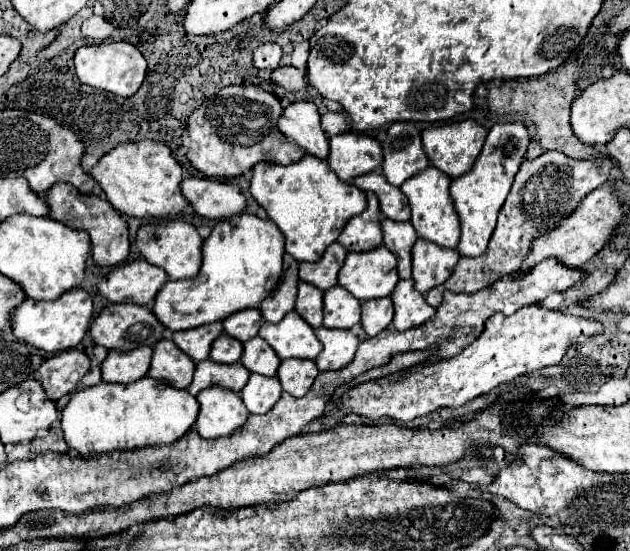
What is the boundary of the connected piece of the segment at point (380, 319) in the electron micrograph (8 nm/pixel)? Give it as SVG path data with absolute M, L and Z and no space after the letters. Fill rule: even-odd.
M380 298L362 304L362 326L370 338L386 330L392 318L394 318L394 304L390 298Z

